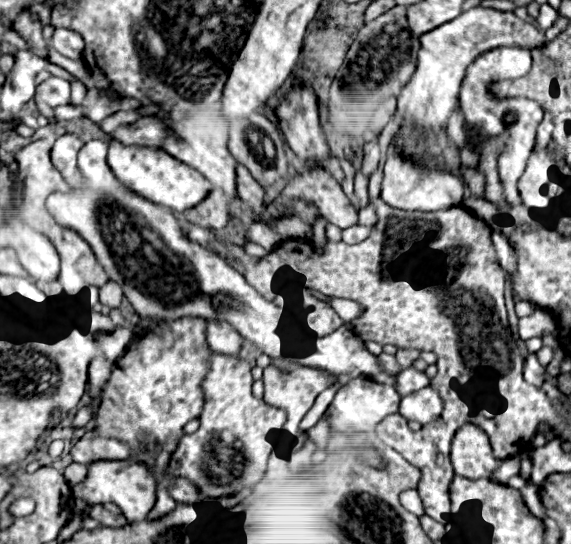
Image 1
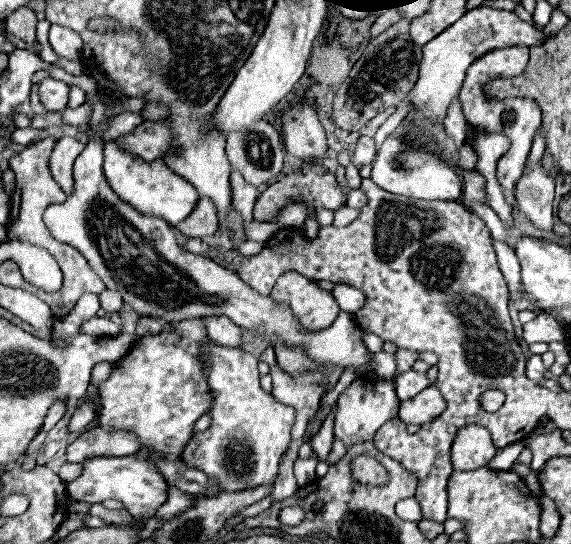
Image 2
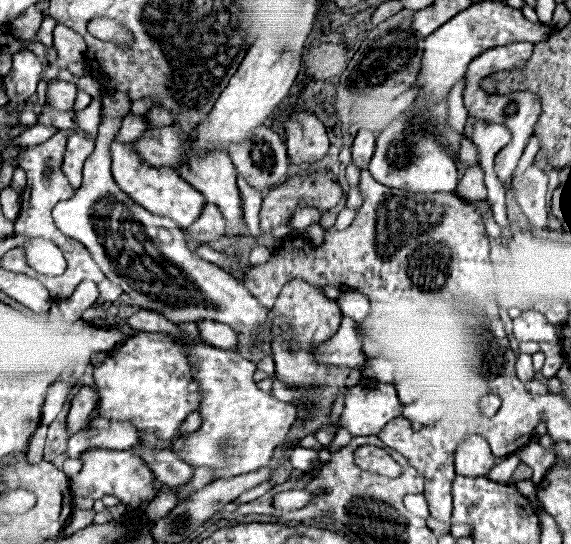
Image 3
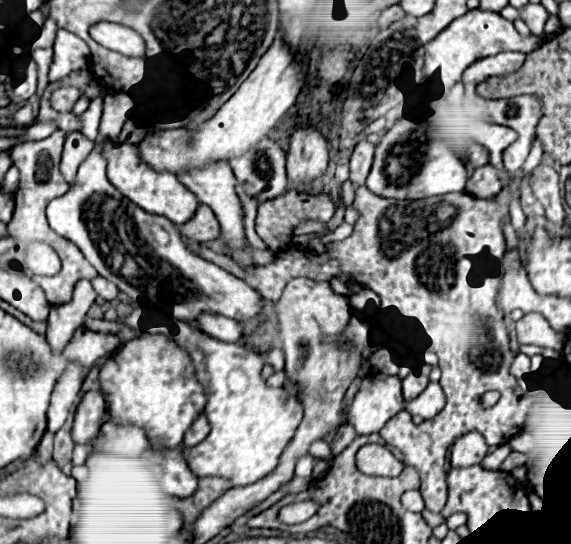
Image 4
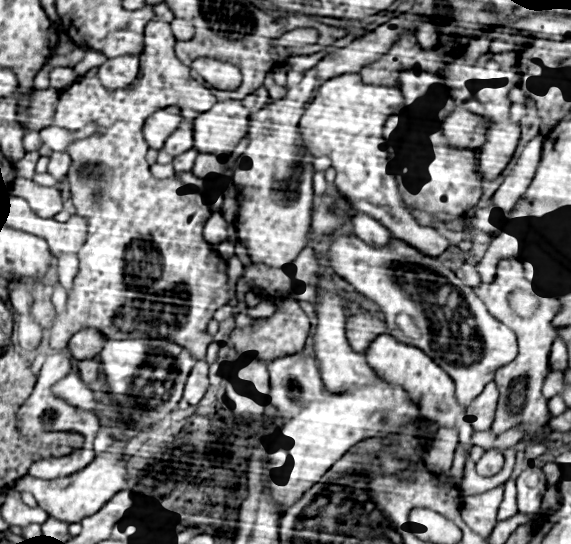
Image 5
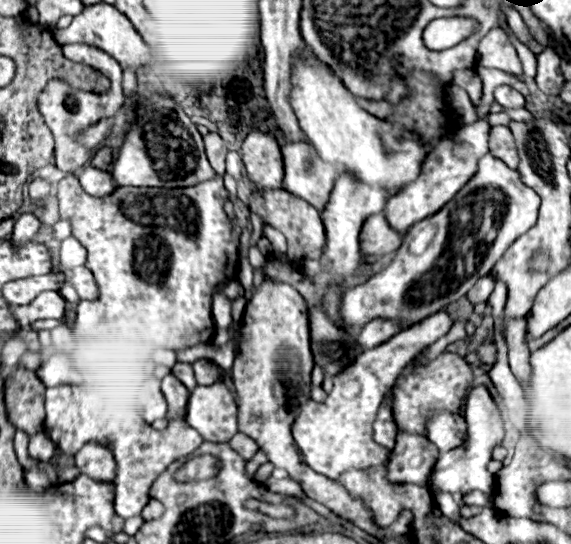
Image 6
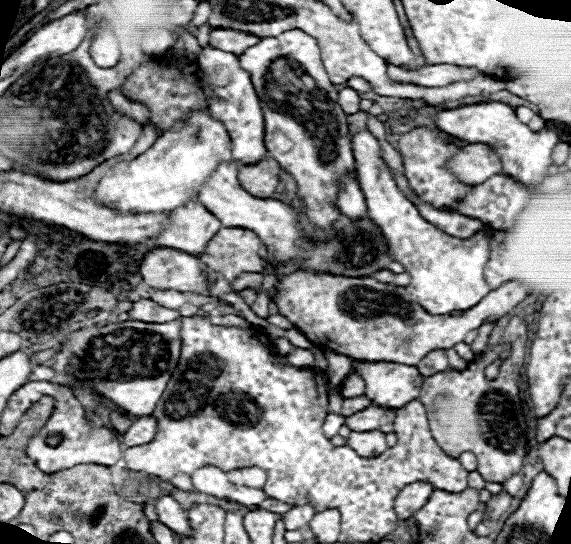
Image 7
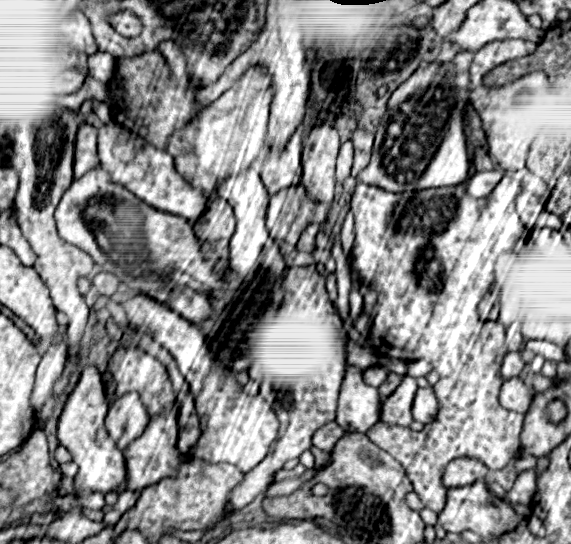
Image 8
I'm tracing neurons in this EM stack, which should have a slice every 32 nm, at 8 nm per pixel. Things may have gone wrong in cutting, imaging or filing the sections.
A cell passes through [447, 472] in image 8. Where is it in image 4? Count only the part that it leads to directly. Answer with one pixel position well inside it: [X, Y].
[472, 449]

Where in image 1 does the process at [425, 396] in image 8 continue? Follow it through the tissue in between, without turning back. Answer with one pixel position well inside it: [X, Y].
[423, 407]

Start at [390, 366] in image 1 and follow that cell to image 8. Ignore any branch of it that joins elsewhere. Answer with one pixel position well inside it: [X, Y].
[373, 377]

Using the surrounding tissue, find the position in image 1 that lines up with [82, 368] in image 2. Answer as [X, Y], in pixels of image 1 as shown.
[80, 366]

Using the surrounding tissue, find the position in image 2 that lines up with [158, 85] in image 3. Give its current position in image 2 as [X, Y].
[161, 76]

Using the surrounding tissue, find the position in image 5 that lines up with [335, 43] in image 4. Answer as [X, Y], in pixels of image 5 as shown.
[220, 499]

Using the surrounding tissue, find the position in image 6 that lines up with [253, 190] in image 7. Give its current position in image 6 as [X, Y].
[364, 234]

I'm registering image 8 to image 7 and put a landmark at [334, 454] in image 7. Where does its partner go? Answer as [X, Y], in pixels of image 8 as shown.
[445, 379]

